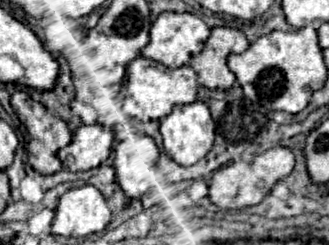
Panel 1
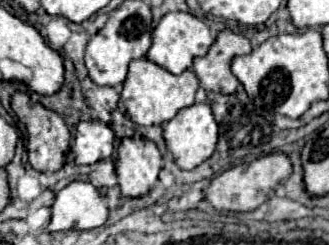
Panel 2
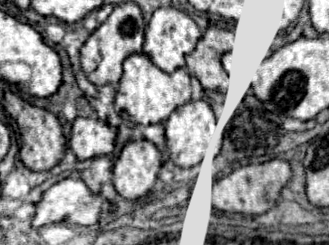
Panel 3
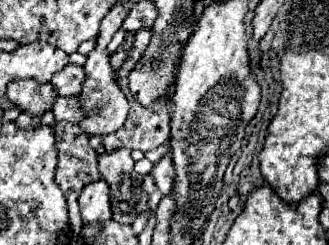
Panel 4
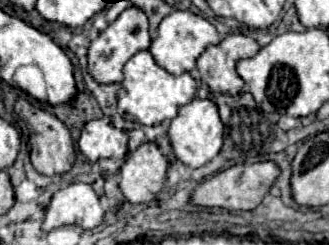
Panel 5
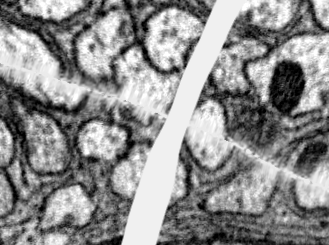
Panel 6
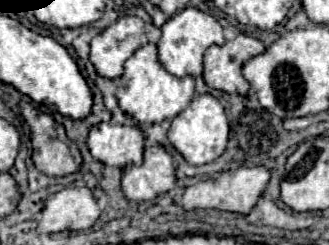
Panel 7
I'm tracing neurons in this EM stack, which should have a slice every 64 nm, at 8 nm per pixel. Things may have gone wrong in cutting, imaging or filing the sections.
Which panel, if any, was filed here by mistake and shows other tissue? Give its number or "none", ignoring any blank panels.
4

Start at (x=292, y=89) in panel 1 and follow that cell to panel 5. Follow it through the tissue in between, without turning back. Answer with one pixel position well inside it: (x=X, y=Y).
(x=292, y=75)

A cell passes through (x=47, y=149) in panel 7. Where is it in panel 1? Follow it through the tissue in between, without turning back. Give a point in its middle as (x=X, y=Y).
(x=49, y=134)

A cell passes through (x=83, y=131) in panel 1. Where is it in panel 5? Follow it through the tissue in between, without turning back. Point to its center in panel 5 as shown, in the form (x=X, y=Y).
(x=99, y=139)

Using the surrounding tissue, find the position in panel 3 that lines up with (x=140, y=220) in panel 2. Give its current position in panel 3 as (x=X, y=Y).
(x=136, y=219)

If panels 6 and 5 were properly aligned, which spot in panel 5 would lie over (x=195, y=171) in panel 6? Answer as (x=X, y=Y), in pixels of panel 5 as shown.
(x=179, y=166)

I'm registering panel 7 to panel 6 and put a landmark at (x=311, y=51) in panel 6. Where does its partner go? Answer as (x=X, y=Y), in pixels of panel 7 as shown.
(x=304, y=49)

